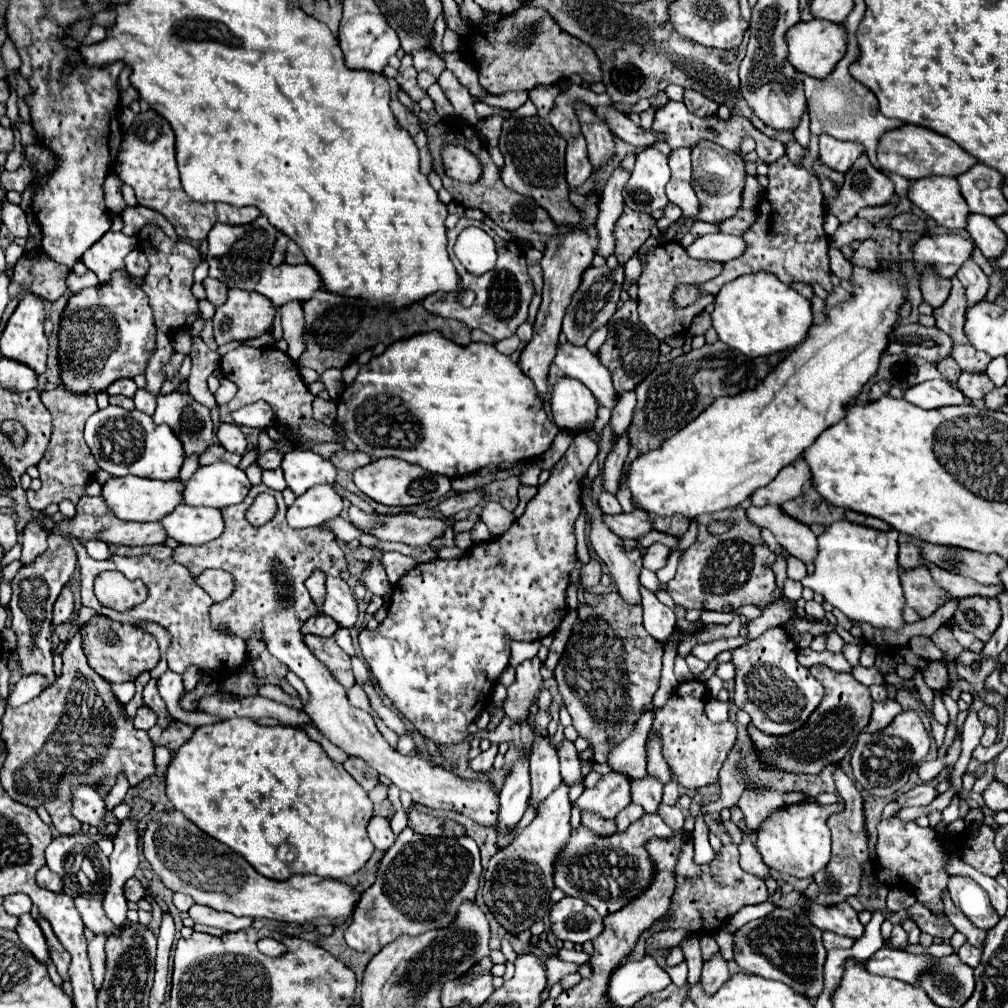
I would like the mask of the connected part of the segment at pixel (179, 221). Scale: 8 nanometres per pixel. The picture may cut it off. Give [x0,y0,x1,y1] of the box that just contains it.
[116,110,260,240]

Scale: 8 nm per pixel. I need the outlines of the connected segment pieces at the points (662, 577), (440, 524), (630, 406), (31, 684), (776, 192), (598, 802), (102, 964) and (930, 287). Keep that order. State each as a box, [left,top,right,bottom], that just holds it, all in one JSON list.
[[656,551,683,584],[348,506,444,546],[610,392,636,442],[8,674,44,706],[702,156,832,294],[574,770,632,818],[88,936,108,990],[920,268,950,308]]

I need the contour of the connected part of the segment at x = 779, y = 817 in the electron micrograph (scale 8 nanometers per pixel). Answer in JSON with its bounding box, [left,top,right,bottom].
[756,802,844,878]

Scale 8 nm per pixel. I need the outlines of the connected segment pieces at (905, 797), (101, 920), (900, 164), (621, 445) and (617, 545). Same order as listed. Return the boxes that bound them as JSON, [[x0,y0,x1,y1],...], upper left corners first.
[[898,784,938,806],[74,896,120,936],[878,126,978,182],[604,434,628,494],[586,498,642,604]]

